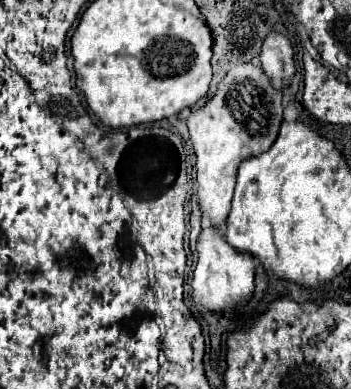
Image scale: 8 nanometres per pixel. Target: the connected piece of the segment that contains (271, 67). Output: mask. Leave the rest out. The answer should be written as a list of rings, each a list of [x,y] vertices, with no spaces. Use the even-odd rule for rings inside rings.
[[[269,32],[261,48],[261,64],[275,86],[287,86],[295,72],[293,48],[289,38],[279,32]]]

